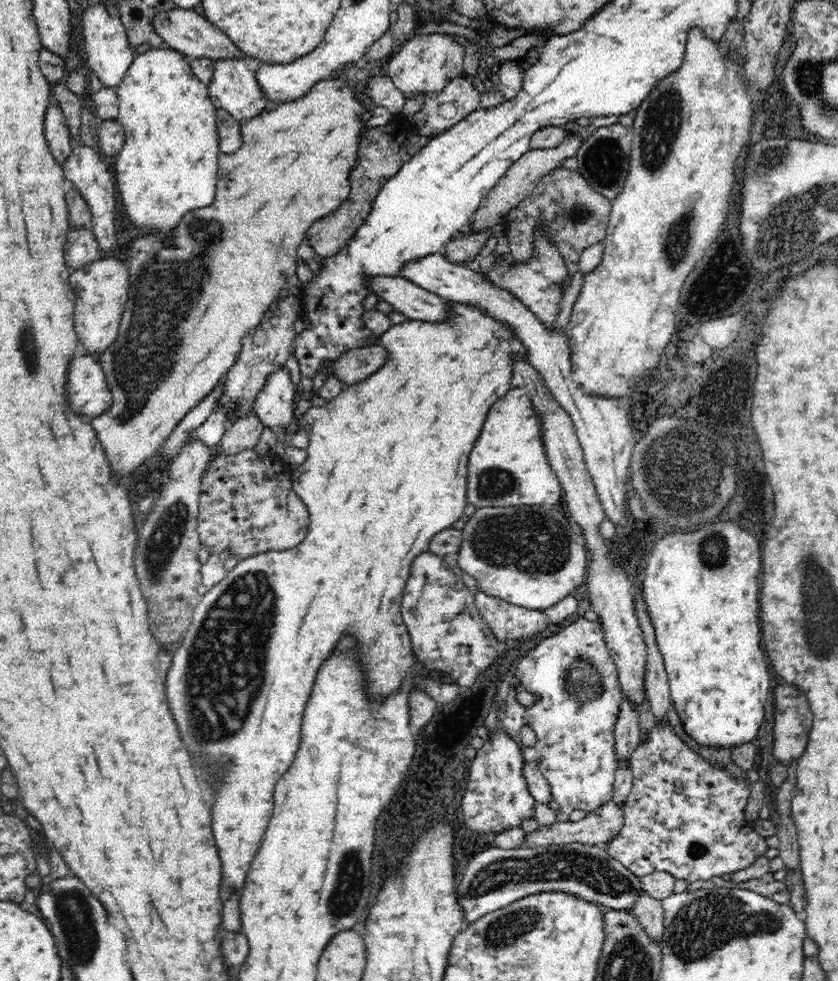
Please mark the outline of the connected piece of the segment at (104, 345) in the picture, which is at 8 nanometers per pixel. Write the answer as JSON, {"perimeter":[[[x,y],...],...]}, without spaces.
{"perimeter":[[[109,257],[94,260],[82,268],[74,269],[69,277],[70,285],[76,295],[74,328],[88,355],[94,352],[104,352],[118,336],[121,318],[129,297],[128,274],[124,261]]]}

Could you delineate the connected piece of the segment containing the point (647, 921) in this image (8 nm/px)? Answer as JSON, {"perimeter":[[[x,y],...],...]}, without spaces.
{"perimeter":[[[642,891],[630,910],[638,917],[638,921],[642,923],[642,927],[646,929],[646,933],[650,935],[652,941],[656,941],[658,944],[666,942],[662,902],[651,898],[646,892]]]}

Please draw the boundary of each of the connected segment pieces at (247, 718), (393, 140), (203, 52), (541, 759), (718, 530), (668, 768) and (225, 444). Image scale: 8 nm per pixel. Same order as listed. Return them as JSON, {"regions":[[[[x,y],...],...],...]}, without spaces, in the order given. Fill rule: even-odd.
{"regions":[[[[446,300],[448,320],[446,322],[422,322],[421,320],[408,319],[403,323],[394,324],[384,334],[378,336],[378,343],[388,351],[388,360],[376,370],[374,374],[359,383],[348,385],[336,398],[327,400],[321,407],[306,406],[300,412],[303,419],[309,424],[309,445],[305,461],[293,471],[291,486],[300,500],[306,505],[309,512],[308,530],[304,540],[288,550],[269,550],[254,556],[240,559],[237,565],[230,570],[218,584],[215,584],[207,593],[201,596],[201,601],[193,610],[193,618],[187,632],[180,644],[174,646],[174,654],[166,674],[166,690],[168,690],[168,704],[172,716],[178,724],[180,736],[184,746],[192,756],[194,765],[199,773],[206,766],[224,766],[221,776],[212,777],[204,782],[211,791],[211,819],[212,832],[216,838],[220,860],[222,860],[222,880],[230,886],[232,892],[242,892],[251,862],[260,848],[264,833],[274,806],[274,789],[278,779],[294,762],[300,744],[300,726],[304,708],[316,683],[316,674],[334,650],[334,646],[343,638],[343,635],[354,635],[360,647],[360,659],[364,666],[361,668],[368,684],[366,693],[371,696],[390,696],[401,688],[401,683],[410,672],[418,667],[414,650],[412,650],[409,629],[403,622],[401,615],[401,600],[404,586],[410,574],[412,562],[418,554],[428,551],[430,539],[435,534],[442,532],[462,518],[467,504],[467,470],[468,456],[476,438],[480,436],[484,422],[490,408],[502,398],[511,388],[513,373],[513,360],[516,357],[527,358],[525,346],[511,331],[509,326],[478,310],[471,304],[449,302]],[[246,702],[244,708],[248,710],[232,710],[236,704]]],[[[393,115],[384,126],[368,128],[366,136],[360,142],[356,165],[350,176],[350,194],[340,208],[325,218],[318,219],[305,234],[308,244],[315,250],[318,259],[329,257],[340,252],[347,242],[356,234],[356,231],[364,224],[369,216],[376,195],[388,180],[395,176],[405,162],[410,162],[413,156],[408,154],[408,140],[406,136],[412,132],[410,120]]],[[[176,7],[168,12],[158,12],[152,20],[153,29],[156,34],[162,37],[166,46],[181,52],[188,58],[209,58],[213,61],[223,58],[243,59],[247,54],[242,52],[235,44],[232,44],[224,31],[216,28],[206,17],[193,11],[193,9],[184,9]]],[[[579,614],[568,627],[540,642],[515,667],[511,690],[503,706],[504,719],[498,721],[498,725],[516,741],[525,761],[534,761],[548,781],[552,798],[558,802],[558,810],[555,812],[557,820],[570,821],[570,814],[574,810],[591,813],[612,800],[612,786],[618,764],[614,732],[624,695],[616,665],[604,641],[601,624],[590,622]],[[518,685],[540,699],[525,709],[516,700]],[[525,724],[532,726],[536,734],[534,746],[524,746],[521,743],[520,728]]],[[[720,520],[700,530],[676,532],[657,540],[646,561],[642,593],[664,658],[671,699],[684,730],[707,748],[731,751],[736,745],[754,740],[764,720],[764,704],[772,684],[768,662],[760,648],[760,546],[756,536],[732,520]]],[[[656,723],[649,737],[637,746],[629,764],[632,788],[623,804],[624,824],[620,832],[604,844],[605,851],[624,868],[638,877],[656,871],[670,873],[678,880],[696,882],[736,872],[753,865],[768,850],[765,839],[748,829],[744,808],[751,795],[751,786],[743,777],[733,776],[727,769],[713,765],[692,752],[670,723]]],[[[251,409],[243,418],[227,427],[217,450],[224,454],[238,454],[242,450],[252,450],[264,427]]]]}

